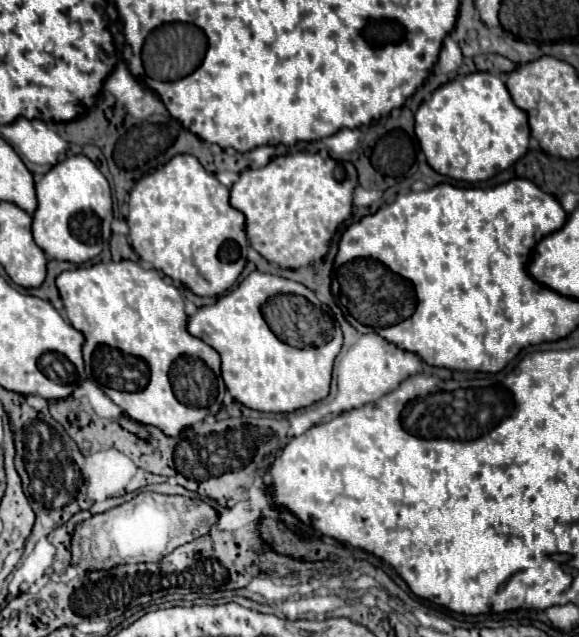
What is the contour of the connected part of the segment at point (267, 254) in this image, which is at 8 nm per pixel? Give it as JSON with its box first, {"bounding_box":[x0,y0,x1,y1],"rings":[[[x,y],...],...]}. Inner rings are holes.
{"bounding_box":[230,153,358,269],"rings":[[[296,153],[274,157],[260,169],[244,169],[230,191],[230,203],[246,215],[248,241],[266,261],[284,269],[298,269],[326,257],[338,225],[352,213],[352,195],[356,187],[358,175],[352,163],[340,163],[318,153]]]}

